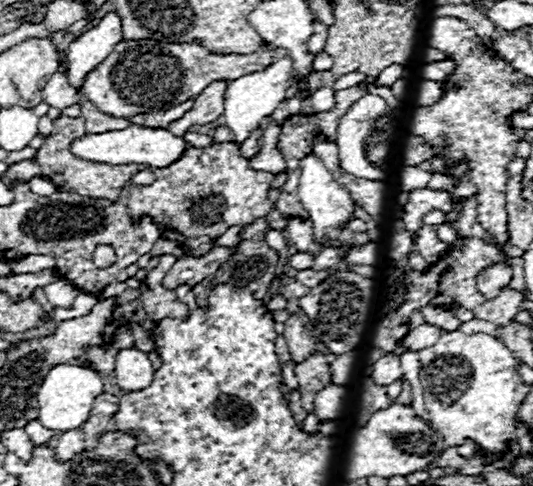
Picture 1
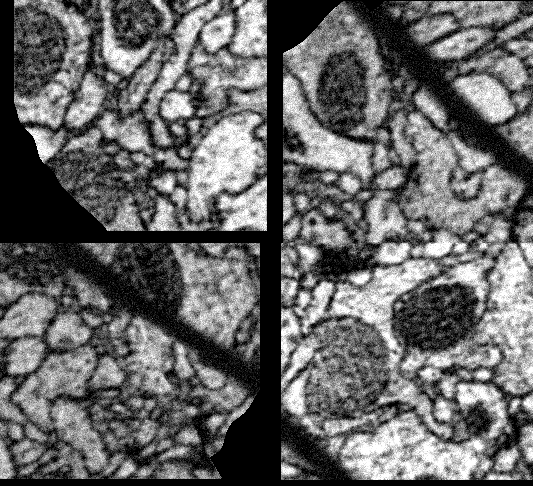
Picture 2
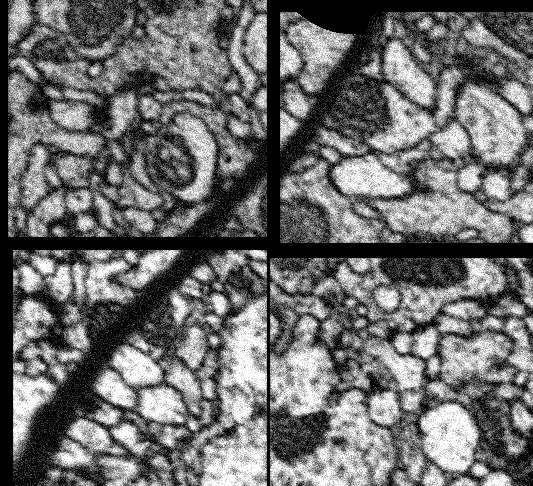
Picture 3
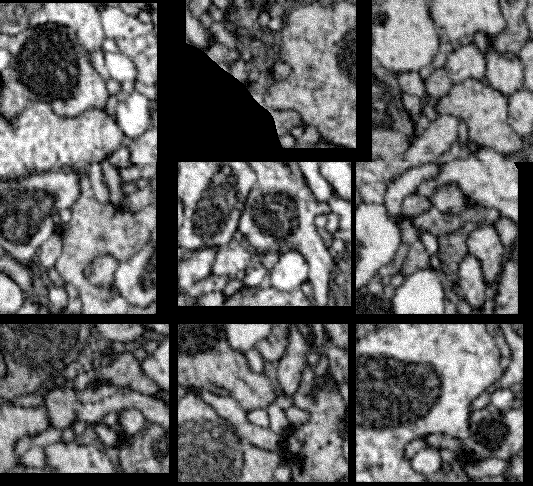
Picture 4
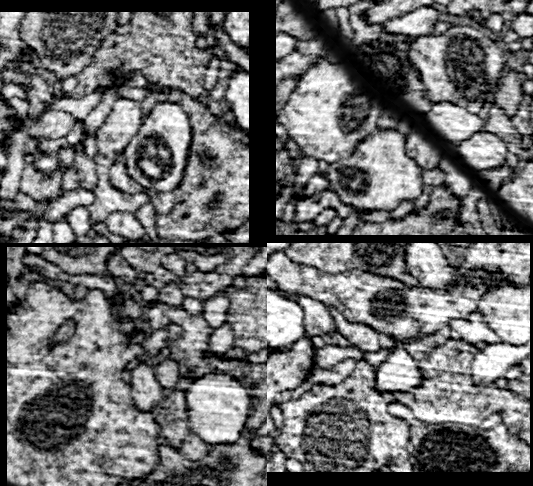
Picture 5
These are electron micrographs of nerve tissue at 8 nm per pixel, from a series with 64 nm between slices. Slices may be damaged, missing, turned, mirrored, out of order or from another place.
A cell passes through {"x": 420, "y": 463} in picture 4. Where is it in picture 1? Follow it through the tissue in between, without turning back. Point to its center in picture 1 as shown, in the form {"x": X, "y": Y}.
{"x": 133, "y": 369}

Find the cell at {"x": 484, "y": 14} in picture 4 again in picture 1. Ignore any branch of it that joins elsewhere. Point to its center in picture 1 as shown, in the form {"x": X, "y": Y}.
{"x": 469, "y": 385}

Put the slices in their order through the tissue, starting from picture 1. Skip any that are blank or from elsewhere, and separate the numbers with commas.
1, 3, 5, 2, 4

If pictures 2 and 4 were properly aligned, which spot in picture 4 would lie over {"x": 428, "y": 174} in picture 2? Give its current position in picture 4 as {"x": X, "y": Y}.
{"x": 111, "y": 229}

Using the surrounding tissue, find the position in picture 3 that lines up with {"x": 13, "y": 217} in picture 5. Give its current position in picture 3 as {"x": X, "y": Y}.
{"x": 35, "y": 196}

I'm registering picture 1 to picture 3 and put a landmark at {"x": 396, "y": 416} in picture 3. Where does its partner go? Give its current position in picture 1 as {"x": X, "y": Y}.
{"x": 120, "y": 380}

